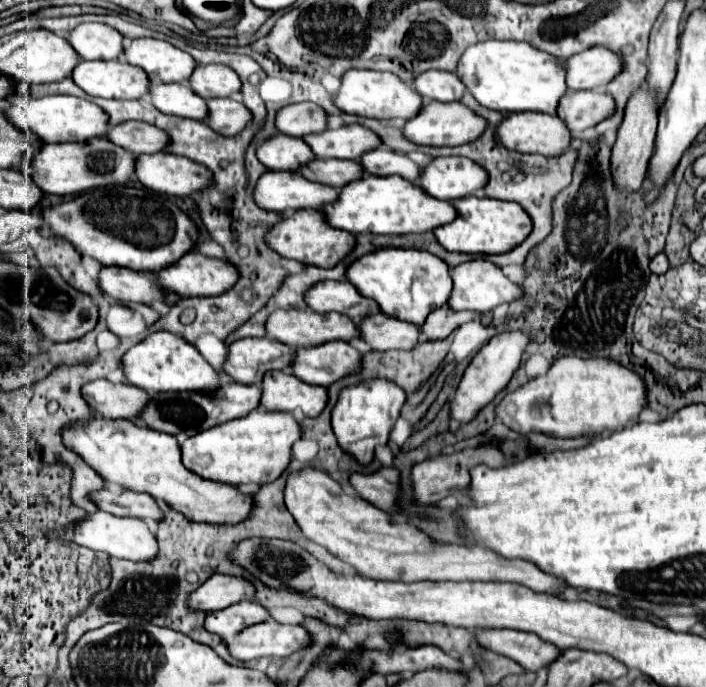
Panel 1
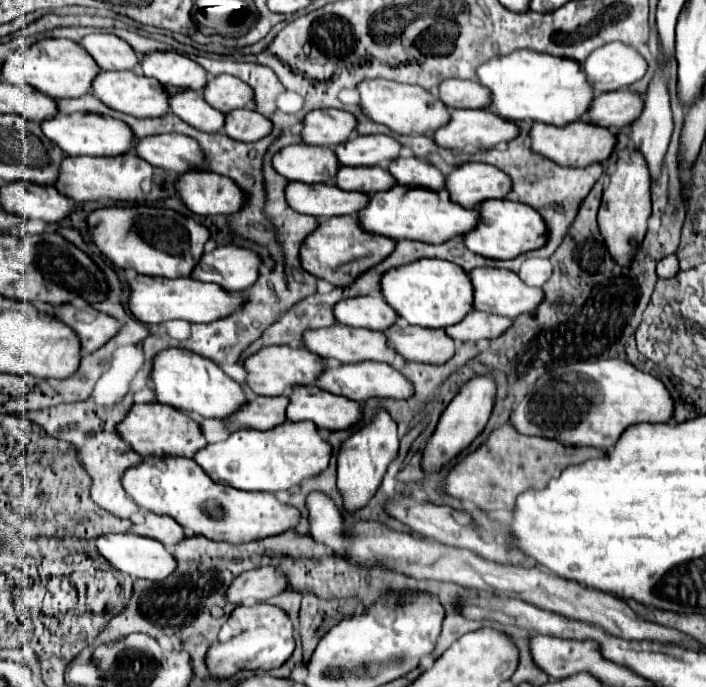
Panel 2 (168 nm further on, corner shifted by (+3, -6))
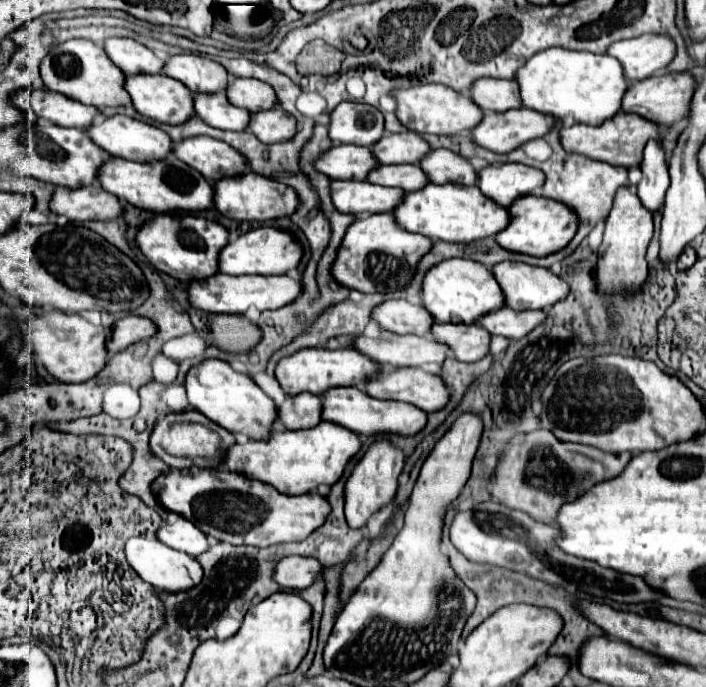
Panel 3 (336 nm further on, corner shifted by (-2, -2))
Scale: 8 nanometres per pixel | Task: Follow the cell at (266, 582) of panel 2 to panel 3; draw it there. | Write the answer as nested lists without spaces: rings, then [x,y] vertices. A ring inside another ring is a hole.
[[[284,557],[276,567],[272,579],[280,587],[288,589],[306,589],[312,585],[314,577],[322,571],[320,563],[314,557]]]

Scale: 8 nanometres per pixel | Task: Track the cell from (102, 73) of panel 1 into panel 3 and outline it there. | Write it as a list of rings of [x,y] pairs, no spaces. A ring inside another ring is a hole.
[[[142,73],[142,75],[128,75],[126,83],[124,83],[134,109],[158,123],[184,123],[194,115],[194,103],[192,103],[192,91],[184,87],[184,83],[178,83],[176,79],[170,79],[162,73],[158,75],[150,75],[150,73]]]

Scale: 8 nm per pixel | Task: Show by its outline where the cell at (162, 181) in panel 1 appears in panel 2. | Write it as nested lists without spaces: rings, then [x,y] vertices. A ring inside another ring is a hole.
[[[191,171],[177,179],[177,191],[185,205],[197,215],[233,215],[247,201],[229,177],[213,171]]]

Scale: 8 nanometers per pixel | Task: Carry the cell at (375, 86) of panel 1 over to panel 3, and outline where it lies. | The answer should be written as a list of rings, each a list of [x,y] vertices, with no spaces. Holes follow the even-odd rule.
[[[438,83],[412,85],[408,89],[394,89],[392,97],[396,101],[398,121],[416,133],[434,133],[434,135],[454,135],[458,131],[468,131],[480,123],[482,111],[466,95]]]

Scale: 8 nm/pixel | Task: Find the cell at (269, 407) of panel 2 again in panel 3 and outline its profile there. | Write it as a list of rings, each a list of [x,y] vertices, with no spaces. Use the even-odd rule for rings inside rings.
[[[298,393],[294,397],[286,397],[282,405],[278,405],[278,421],[286,429],[308,429],[320,423],[320,397],[312,393]]]

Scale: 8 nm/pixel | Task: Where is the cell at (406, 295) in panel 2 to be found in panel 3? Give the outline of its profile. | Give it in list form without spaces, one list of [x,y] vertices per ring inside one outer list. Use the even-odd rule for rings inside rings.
[[[446,259],[424,273],[420,303],[440,323],[474,323],[480,315],[500,309],[504,295],[494,281],[494,275],[484,265],[470,259]]]

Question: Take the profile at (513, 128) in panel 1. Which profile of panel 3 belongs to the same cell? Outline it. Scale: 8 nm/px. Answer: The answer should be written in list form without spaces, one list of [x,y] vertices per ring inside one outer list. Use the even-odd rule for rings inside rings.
[[[616,113],[614,117],[606,119],[602,125],[584,125],[584,123],[576,123],[572,127],[560,127],[560,143],[568,153],[578,153],[578,155],[586,155],[588,159],[596,159],[596,161],[604,161],[610,165],[622,165],[622,167],[630,167],[630,165],[640,165],[642,161],[642,149],[646,145],[648,139],[656,139],[662,137],[666,143],[666,157],[670,159],[674,143],[678,139],[678,133],[670,127],[666,131],[660,131],[656,123],[642,119],[640,115],[634,113]]]

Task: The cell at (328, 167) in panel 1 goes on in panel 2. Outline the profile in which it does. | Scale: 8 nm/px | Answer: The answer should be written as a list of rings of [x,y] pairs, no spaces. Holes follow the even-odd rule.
[[[341,167],[335,185],[345,191],[361,191],[373,195],[377,191],[389,191],[397,181],[383,167]]]

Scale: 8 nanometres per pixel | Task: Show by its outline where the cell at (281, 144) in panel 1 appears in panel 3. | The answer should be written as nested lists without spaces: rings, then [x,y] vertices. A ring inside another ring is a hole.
[[[336,145],[314,161],[316,171],[328,175],[330,179],[358,179],[364,181],[368,171],[378,167],[368,147],[358,145]]]

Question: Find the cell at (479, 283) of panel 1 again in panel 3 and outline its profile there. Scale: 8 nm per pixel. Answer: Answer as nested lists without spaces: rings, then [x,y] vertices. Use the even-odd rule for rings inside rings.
[[[502,261],[492,267],[492,275],[496,277],[496,281],[504,293],[504,305],[514,311],[548,309],[556,301],[560,301],[568,295],[568,285],[544,267],[532,267],[532,265],[516,263],[516,261]]]

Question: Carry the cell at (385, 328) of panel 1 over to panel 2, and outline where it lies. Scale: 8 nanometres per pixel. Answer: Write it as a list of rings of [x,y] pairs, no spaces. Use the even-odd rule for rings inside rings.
[[[419,325],[391,327],[389,345],[407,361],[421,363],[447,363],[455,355],[455,341],[441,329],[427,329]]]

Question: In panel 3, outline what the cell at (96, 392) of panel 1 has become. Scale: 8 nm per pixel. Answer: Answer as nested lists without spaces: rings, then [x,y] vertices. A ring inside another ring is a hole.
[[[188,409],[182,413],[168,413],[154,425],[150,435],[150,449],[152,453],[162,459],[172,469],[186,469],[186,467],[218,467],[222,463],[222,453],[226,447],[234,443],[234,437],[226,433],[220,425],[204,417],[202,413]]]

